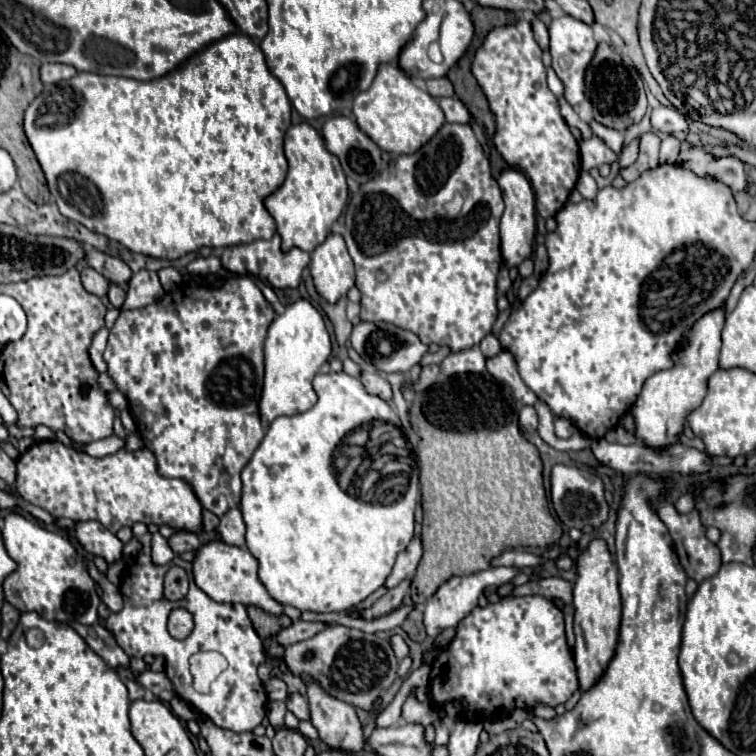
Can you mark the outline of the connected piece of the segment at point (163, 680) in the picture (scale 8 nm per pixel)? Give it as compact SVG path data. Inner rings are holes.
M150 669L136 675L136 681L150 693L154 693L162 701L170 701L174 697L174 687L164 673L154 673Z

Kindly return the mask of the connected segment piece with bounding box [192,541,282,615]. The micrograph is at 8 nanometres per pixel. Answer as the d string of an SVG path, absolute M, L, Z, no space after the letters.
M222 541L204 543L202 547L198 547L198 551L194 555L192 573L194 573L196 585L214 601L256 605L256 607L260 607L268 613L274 613L274 615L282 613L282 605L278 601L274 601L268 595L266 587L258 581L258 561L244 547L234 547L234 545L228 545Z

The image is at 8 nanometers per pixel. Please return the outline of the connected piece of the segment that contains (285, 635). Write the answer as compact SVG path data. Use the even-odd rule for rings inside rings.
M294 621L290 627L286 627L286 629L282 629L278 635L276 635L276 639L284 645L284 647L288 647L288 645L292 645L292 643L296 643L296 641L304 641L304 639L310 639L310 637L314 637L318 631L324 631L328 627L328 623L324 623L324 621L312 621L312 623L308 623L308 621Z

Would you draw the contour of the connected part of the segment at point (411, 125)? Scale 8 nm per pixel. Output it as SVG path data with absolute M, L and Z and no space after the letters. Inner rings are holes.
M388 63L380 65L374 83L366 91L356 95L352 111L356 115L358 127L382 151L388 151L394 155L418 151L418 147L428 143L438 133L442 123L446 123L438 101L430 93L418 89L400 67L394 67Z

